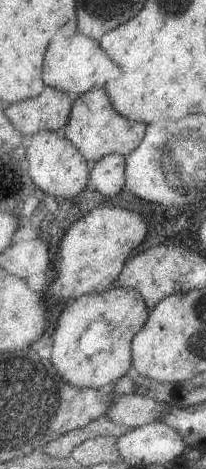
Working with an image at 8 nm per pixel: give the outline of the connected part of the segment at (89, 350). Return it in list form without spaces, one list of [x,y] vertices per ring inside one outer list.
[[[110,287],[104,292],[84,294],[67,303],[52,330],[49,361],[56,372],[76,388],[97,389],[131,373],[131,340],[146,322],[149,311],[132,288]]]

